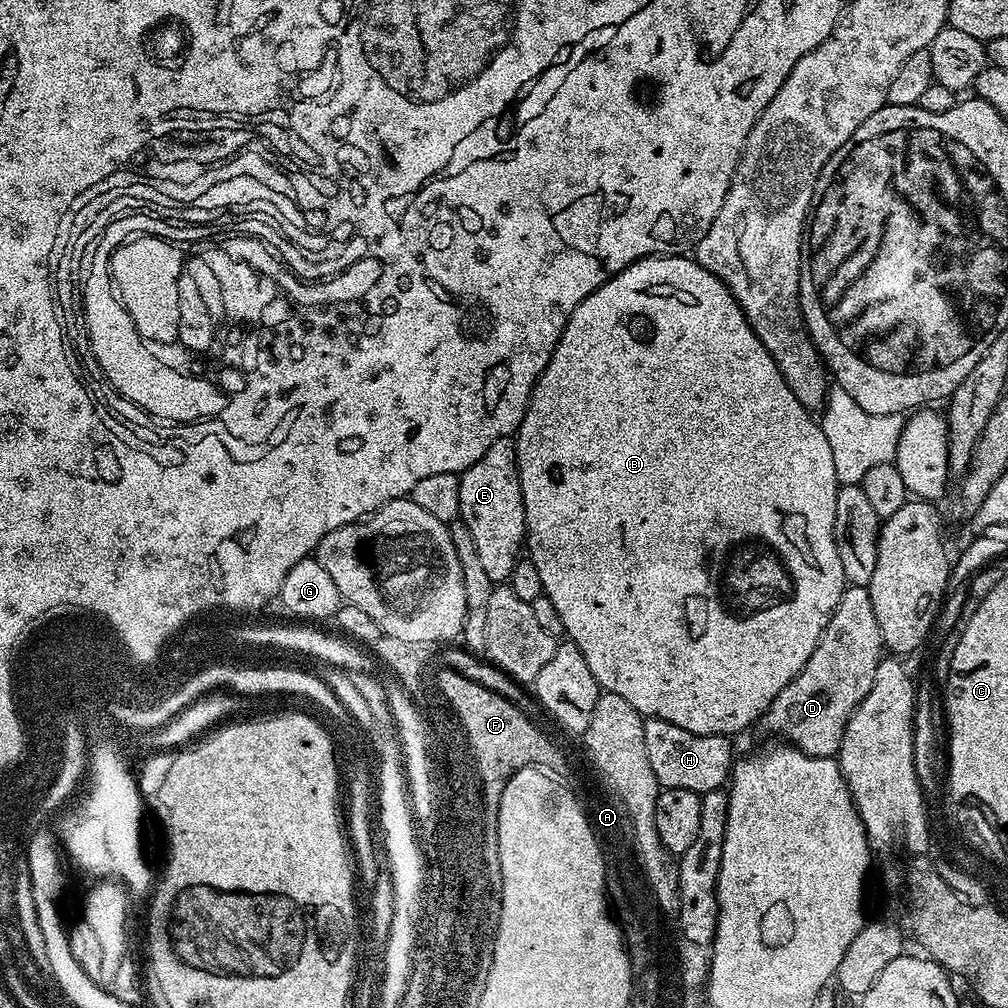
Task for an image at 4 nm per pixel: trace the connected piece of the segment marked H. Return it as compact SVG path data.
M648 718L644 722L644 741L654 778L658 778L661 789L694 790L703 794L729 783L734 763L733 741L729 737L690 734L690 730L674 726L674 722Z

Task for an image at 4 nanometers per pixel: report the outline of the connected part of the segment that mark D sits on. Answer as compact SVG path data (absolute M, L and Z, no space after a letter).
M845 587L814 654L810 654L806 666L776 695L762 717L762 724L805 756L835 757L840 751L846 722L850 722L862 698L870 694L874 674L885 652L882 630L878 618L874 618L874 602L870 602L867 588Z

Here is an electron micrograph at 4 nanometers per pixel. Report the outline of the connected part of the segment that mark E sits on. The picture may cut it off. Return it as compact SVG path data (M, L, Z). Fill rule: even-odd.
M500 436L474 462L474 466L467 468L460 476L460 515L466 530L470 530L470 538L474 538L474 546L478 546L478 559L486 570L493 585L503 585L510 578L516 563L522 559L522 549L526 544L526 533L524 531L524 499L522 498L522 482L520 481L520 471L516 461L516 442L512 436Z

